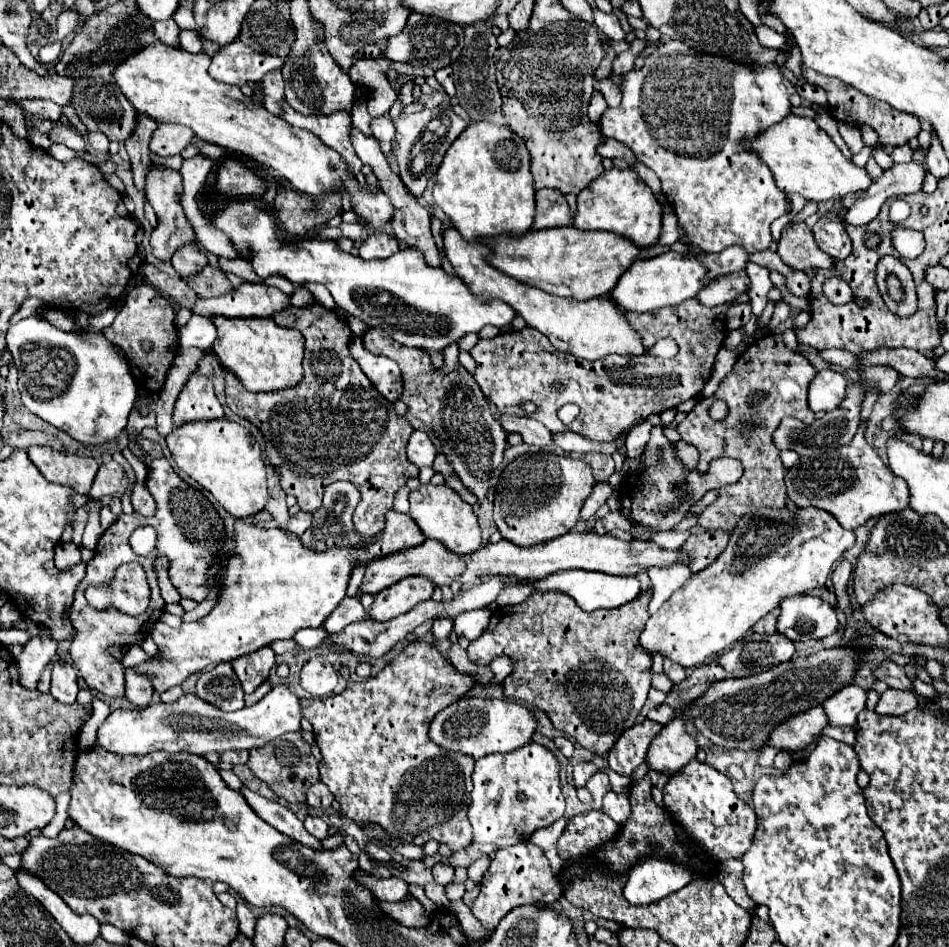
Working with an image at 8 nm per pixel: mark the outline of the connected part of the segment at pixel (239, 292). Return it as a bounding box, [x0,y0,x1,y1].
[193,282,289,318]

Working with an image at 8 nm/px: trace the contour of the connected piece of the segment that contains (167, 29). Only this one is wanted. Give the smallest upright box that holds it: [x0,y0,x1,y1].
[153,20,181,46]

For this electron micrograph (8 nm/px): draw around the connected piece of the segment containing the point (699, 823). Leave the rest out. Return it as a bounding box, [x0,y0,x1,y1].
[663,760,755,862]

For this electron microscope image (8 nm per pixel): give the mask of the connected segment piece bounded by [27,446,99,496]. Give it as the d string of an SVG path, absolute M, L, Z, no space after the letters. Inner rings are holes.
M31 446L27 454L49 482L71 486L81 496L89 494L99 468L91 456L63 454L47 446Z

